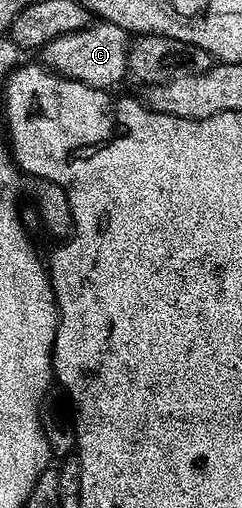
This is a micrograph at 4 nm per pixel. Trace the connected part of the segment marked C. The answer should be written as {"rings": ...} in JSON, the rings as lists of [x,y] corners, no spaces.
{"rings":[[[93,20],[78,31],[70,31],[66,35],[58,35],[50,43],[46,43],[42,50],[43,64],[52,72],[62,77],[69,77],[75,81],[86,83],[95,89],[111,90],[112,85],[119,83],[123,77],[129,76],[128,46],[130,34],[122,27],[109,21]]]}

